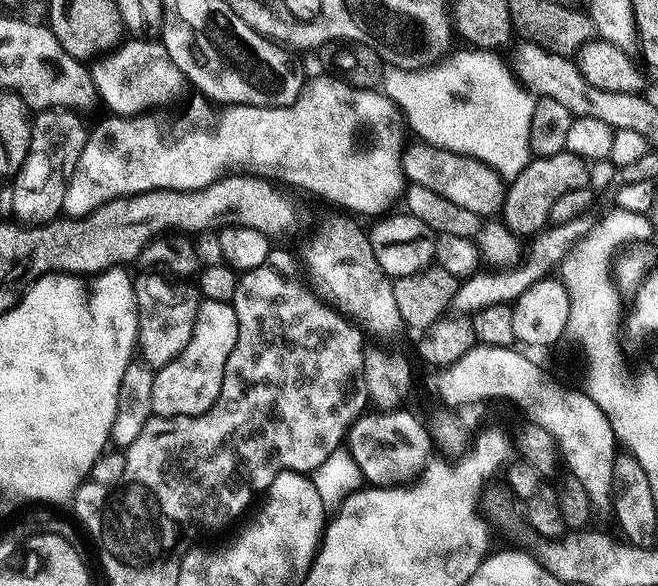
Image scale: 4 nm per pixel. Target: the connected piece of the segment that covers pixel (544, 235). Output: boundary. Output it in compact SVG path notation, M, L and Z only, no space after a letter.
M589 210L565 224L545 227L543 232L537 232L535 236L531 237L529 244L532 245L528 248L528 257L521 264L514 265L513 268L500 266L496 268L497 272L477 270L471 276L463 277L452 299L451 311L457 316L470 318L475 312L486 306L512 304L523 292L530 290L534 282L551 277L559 269L566 254L570 253L570 248L595 226L597 217L595 211Z

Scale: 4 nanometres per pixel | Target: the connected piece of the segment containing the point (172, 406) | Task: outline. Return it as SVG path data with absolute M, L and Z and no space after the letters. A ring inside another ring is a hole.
M201 299L190 342L177 359L156 372L153 413L157 416L197 416L210 410L222 390L222 374L234 350L234 342L238 342L238 314L231 303Z

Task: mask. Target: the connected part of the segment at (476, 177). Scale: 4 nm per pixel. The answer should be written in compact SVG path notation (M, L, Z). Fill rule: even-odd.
M409 143L400 154L404 178L408 184L417 183L426 186L427 189L434 190L435 194L449 199L458 207L473 211L481 218L492 218L499 213L504 204L506 184L494 169L474 158L439 148L433 144L415 143Z

